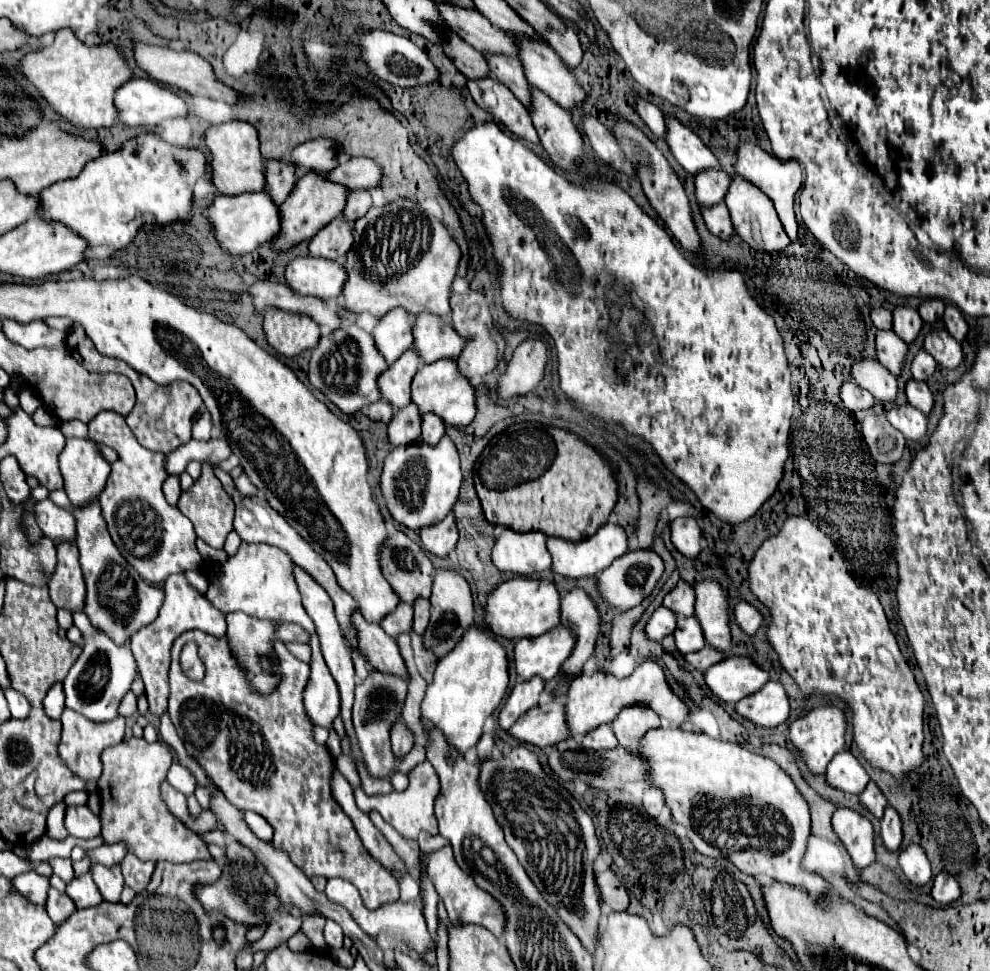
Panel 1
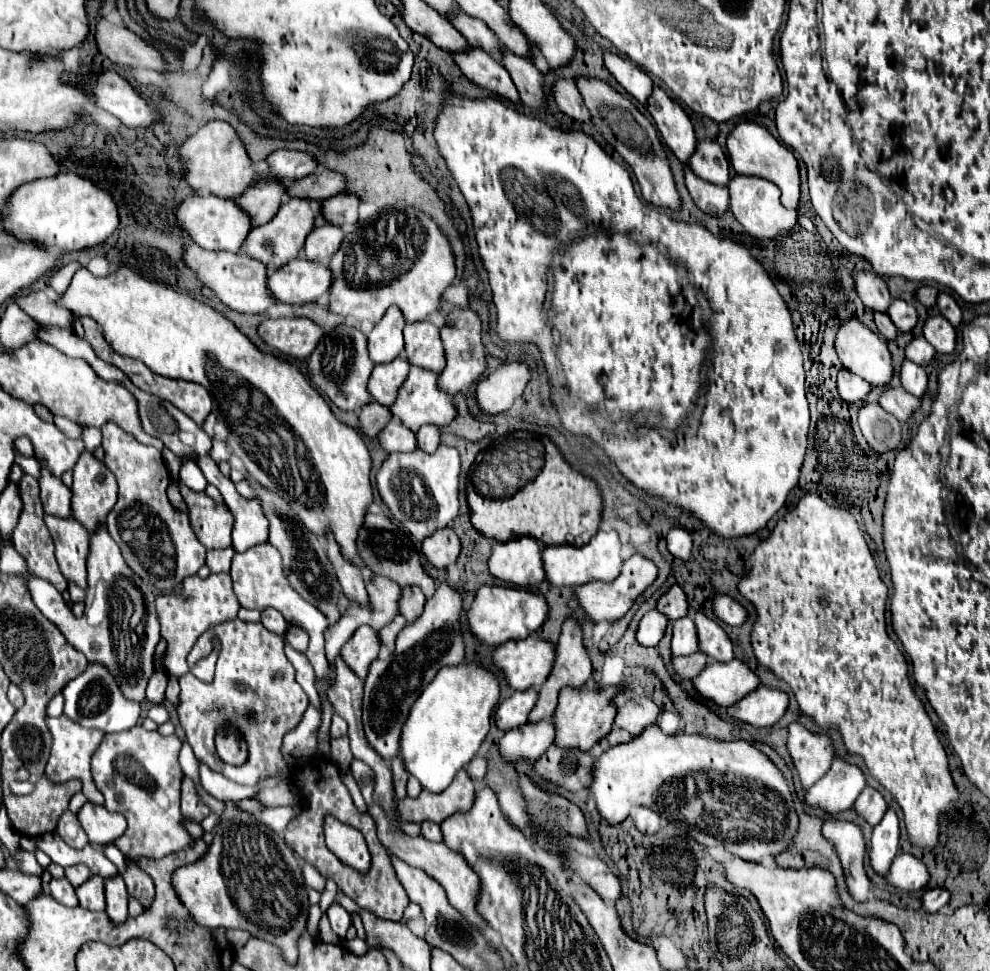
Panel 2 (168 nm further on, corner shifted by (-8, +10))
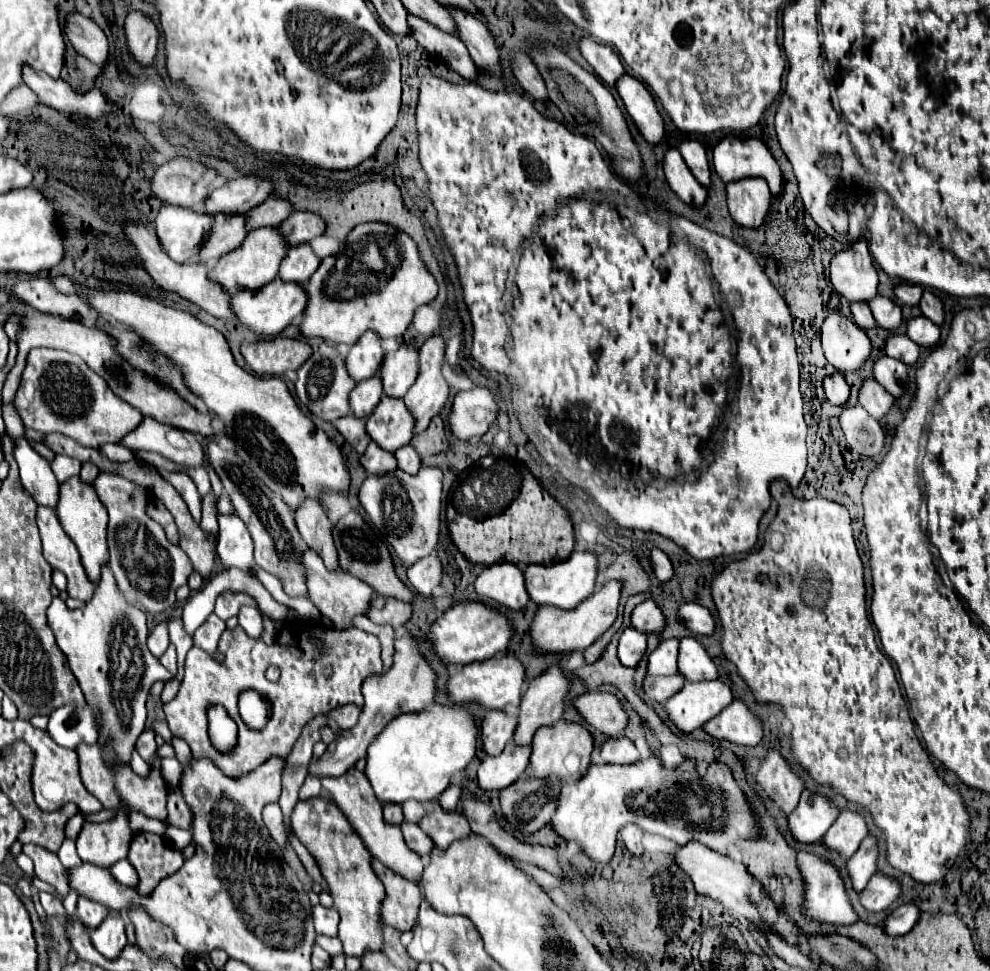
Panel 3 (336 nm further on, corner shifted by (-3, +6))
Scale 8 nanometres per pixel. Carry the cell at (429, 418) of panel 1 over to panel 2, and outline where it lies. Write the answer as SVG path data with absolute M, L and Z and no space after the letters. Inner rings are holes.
M423 426L417 432L419 450L423 450L427 454L433 454L439 448L439 436L441 436L441 430L437 426Z

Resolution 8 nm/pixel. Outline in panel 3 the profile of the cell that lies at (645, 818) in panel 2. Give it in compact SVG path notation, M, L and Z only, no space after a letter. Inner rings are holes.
M624 826L622 832L620 832L626 848L632 852L632 854L642 854L644 848L642 848L642 836L644 836L644 830L640 826Z

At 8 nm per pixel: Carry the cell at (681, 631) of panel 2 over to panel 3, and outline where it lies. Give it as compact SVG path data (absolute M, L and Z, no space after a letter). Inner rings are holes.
M670 638L660 642L660 646L648 658L648 674L652 676L668 676L678 672L678 640Z

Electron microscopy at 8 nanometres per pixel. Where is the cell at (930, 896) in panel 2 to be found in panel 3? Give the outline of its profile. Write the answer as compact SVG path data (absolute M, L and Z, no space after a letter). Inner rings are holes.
M904 904L896 910L892 910L892 914L888 916L888 922L884 924L886 932L890 936L900 936L900 934L906 934L914 928L914 924L918 922L920 918L920 908L916 904Z

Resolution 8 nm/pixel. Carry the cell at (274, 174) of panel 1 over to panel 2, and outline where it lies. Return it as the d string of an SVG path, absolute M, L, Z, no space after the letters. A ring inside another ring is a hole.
M257 182L255 186L247 188L239 198L235 198L235 204L251 218L253 228L267 224L275 216L275 210L279 210L281 202L283 182Z

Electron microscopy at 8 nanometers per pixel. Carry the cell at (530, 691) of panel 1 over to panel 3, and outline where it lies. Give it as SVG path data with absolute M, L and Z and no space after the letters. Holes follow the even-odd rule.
M488 710L480 732L482 732L482 742L488 754L500 754L504 746L512 740L514 736L514 726L518 726L518 716L508 714L504 710Z

